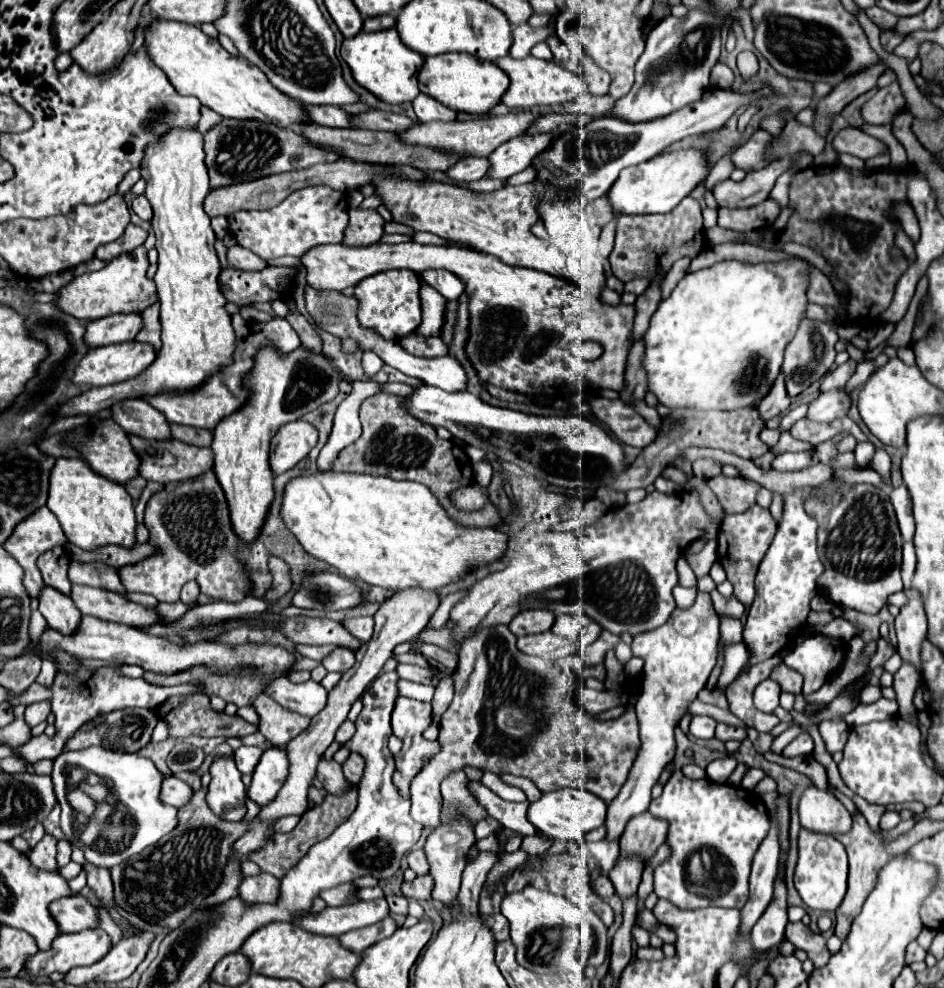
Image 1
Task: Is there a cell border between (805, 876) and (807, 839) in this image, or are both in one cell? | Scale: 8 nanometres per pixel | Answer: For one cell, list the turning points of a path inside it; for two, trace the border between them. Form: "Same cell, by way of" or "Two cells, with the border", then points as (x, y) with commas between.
Same cell, by way of (804, 858)

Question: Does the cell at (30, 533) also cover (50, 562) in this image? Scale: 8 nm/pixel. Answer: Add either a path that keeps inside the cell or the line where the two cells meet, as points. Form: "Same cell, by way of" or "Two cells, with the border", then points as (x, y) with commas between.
Two cells, with the border (45, 586), (42, 574), (40, 573), (40, 570), (37, 566), (37, 560), (41, 554), (44, 554), (45, 552), (54, 549)

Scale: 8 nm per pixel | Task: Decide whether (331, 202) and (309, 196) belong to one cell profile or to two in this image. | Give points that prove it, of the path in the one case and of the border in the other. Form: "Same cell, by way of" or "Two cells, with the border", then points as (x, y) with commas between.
Same cell, by way of (330, 203), (312, 208)

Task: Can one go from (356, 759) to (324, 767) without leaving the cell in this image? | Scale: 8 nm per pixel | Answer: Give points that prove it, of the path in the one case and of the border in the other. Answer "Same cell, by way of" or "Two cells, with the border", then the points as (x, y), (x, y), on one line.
Two cells, with the border (343, 766), (344, 775), (353, 786)

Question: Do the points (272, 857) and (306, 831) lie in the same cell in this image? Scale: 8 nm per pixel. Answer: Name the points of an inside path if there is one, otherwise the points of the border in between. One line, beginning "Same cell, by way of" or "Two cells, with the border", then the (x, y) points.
Same cell, by way of (280, 855)

